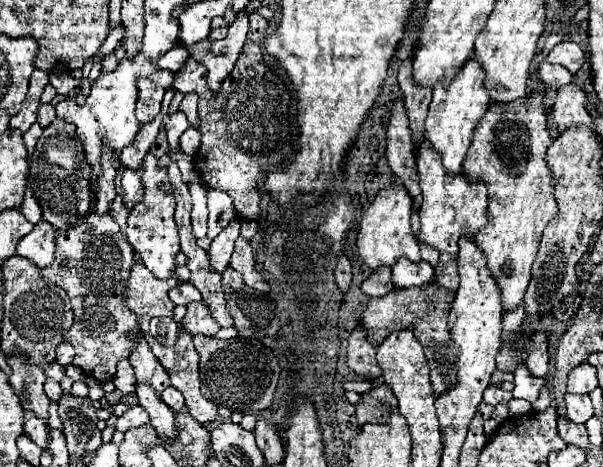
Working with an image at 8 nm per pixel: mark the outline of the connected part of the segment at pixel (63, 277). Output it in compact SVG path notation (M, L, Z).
M103 140L103 160L101 160L101 176L97 178L97 194L95 194L95 202L93 202L93 212L89 212L73 230L65 230L57 234L57 250L55 250L55 260L51 266L41 270L41 276L45 282L51 282L59 288L63 288L69 298L71 298L71 308L75 314L75 322L69 328L69 332L63 336L65 342L69 342L75 348L75 358L73 364L79 366L87 376L95 378L97 382L107 382L115 376L117 370L117 362L123 358L129 358L131 348L135 348L135 340L139 340L139 336L131 338L129 332L137 330L137 316L123 306L123 298L121 292L125 288L127 276L129 276L129 268L133 264L133 248L127 242L127 238L121 236L121 228L115 222L115 218L111 216L109 208L111 202L115 200L115 188L113 188L113 180L115 180L115 156L111 156L111 152L107 152L107 142Z

